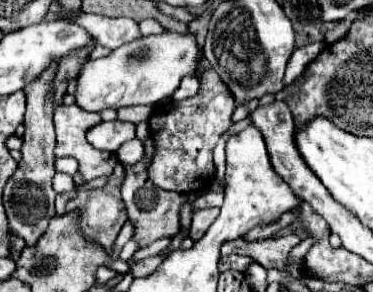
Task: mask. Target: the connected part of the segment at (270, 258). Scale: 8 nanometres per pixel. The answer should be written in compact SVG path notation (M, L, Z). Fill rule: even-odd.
M294 233L282 235L282 237L272 237L272 239L262 239L262 241L252 241L252 243L244 241L244 239L234 239L234 241L226 241L220 247L220 253L222 255L230 255L230 253L248 255L254 261L258 261L260 265L264 265L266 269L270 269L270 267L288 269L292 275L298 275L302 261L296 261L290 267L286 267L288 253L298 243L300 243L300 239Z

